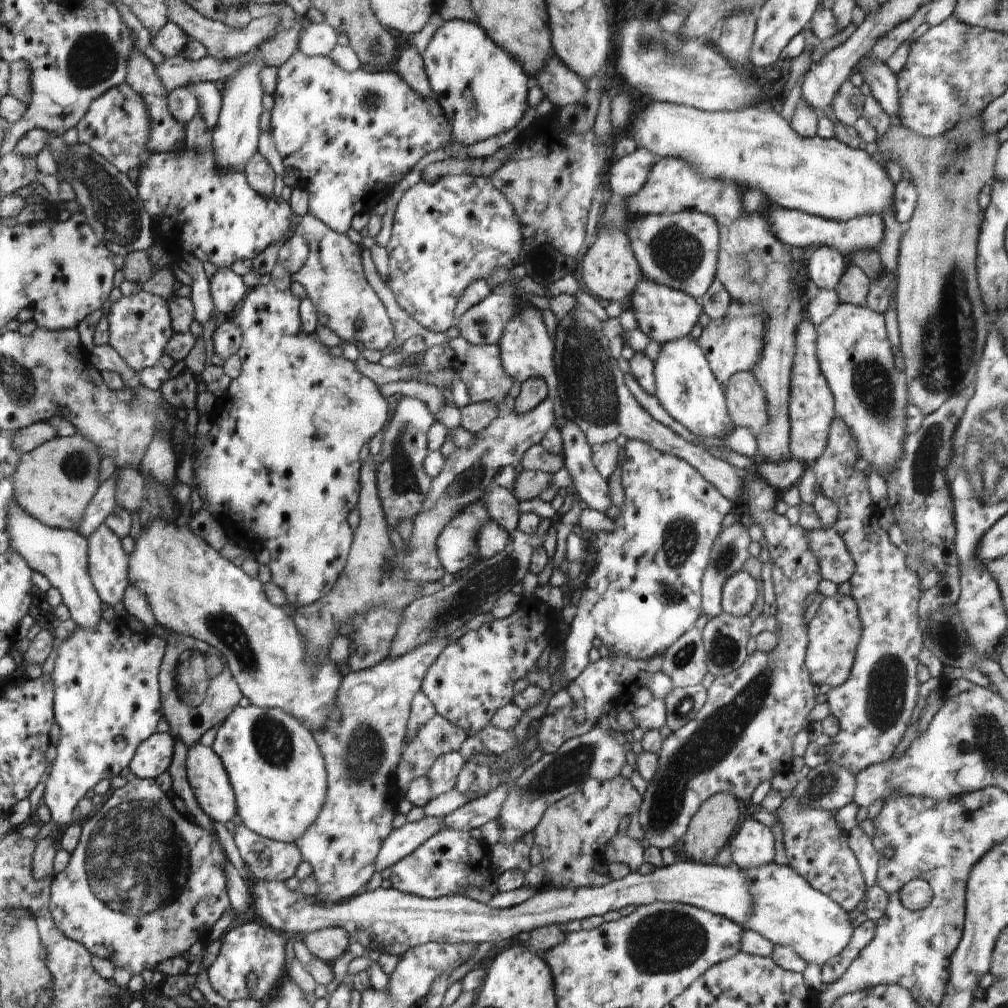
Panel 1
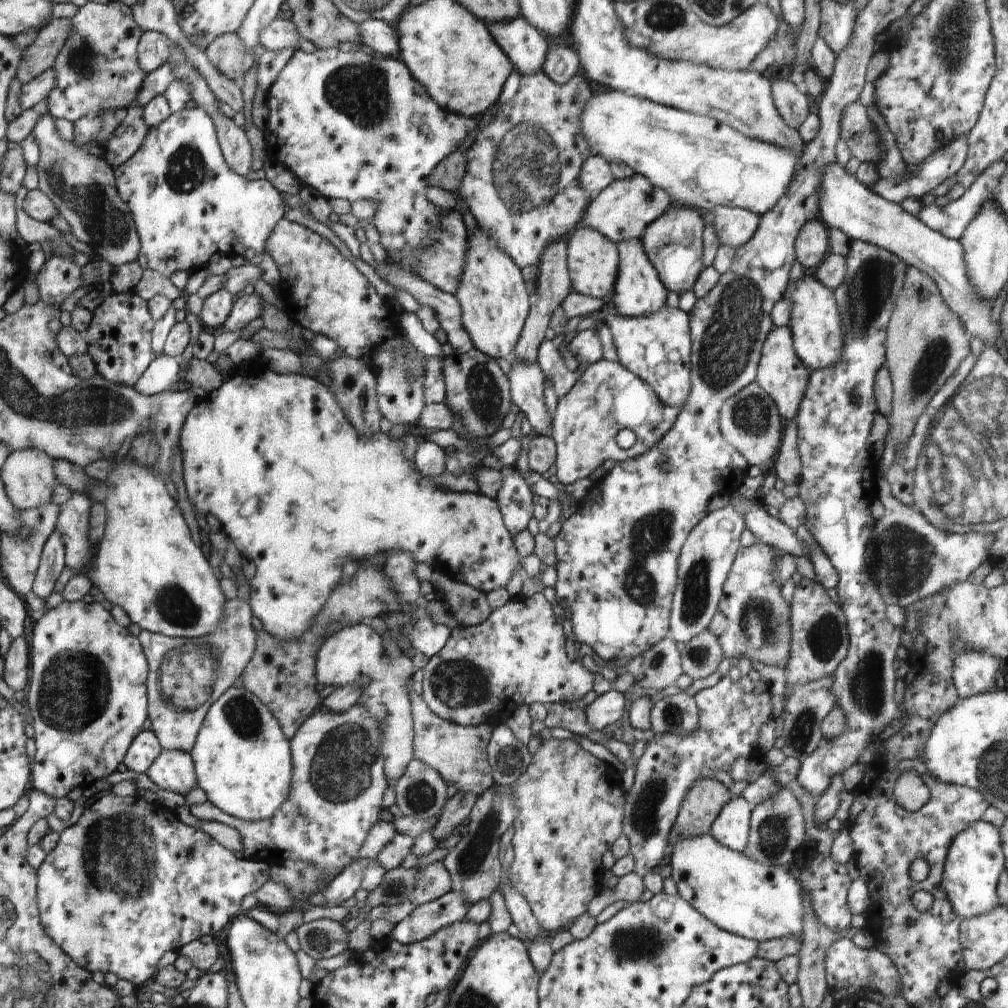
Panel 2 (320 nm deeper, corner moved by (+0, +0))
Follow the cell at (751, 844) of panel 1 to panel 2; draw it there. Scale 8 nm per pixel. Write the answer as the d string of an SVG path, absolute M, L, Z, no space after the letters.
M742 795L732 797L720 810L709 834L729 849L742 852L749 839L752 809Z

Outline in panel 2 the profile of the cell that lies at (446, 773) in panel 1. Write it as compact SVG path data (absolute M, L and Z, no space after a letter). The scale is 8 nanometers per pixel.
M411 760L394 786L395 804L407 817L435 817L448 800L447 786L437 770L421 760Z

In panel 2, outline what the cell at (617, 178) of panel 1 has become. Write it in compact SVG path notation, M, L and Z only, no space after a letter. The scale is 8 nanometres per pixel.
M590 155L581 164L579 172L580 186L593 196L599 194L613 180L613 172L607 160L596 155Z

